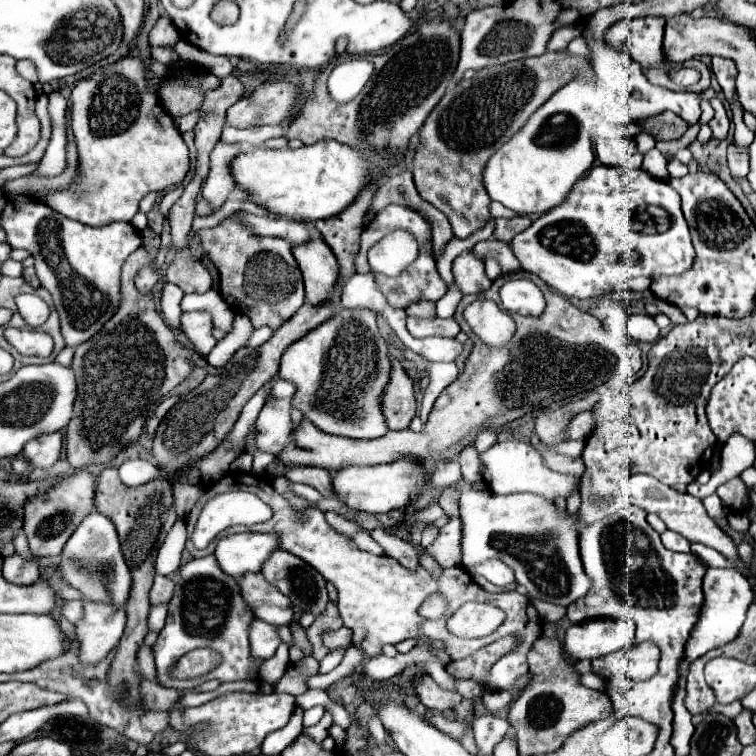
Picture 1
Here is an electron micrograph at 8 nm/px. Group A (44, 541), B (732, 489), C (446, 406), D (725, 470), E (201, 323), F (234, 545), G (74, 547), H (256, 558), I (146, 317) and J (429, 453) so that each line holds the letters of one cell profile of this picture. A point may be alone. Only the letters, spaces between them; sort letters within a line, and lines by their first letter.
A
B
C J
D
E
F H
G
I

